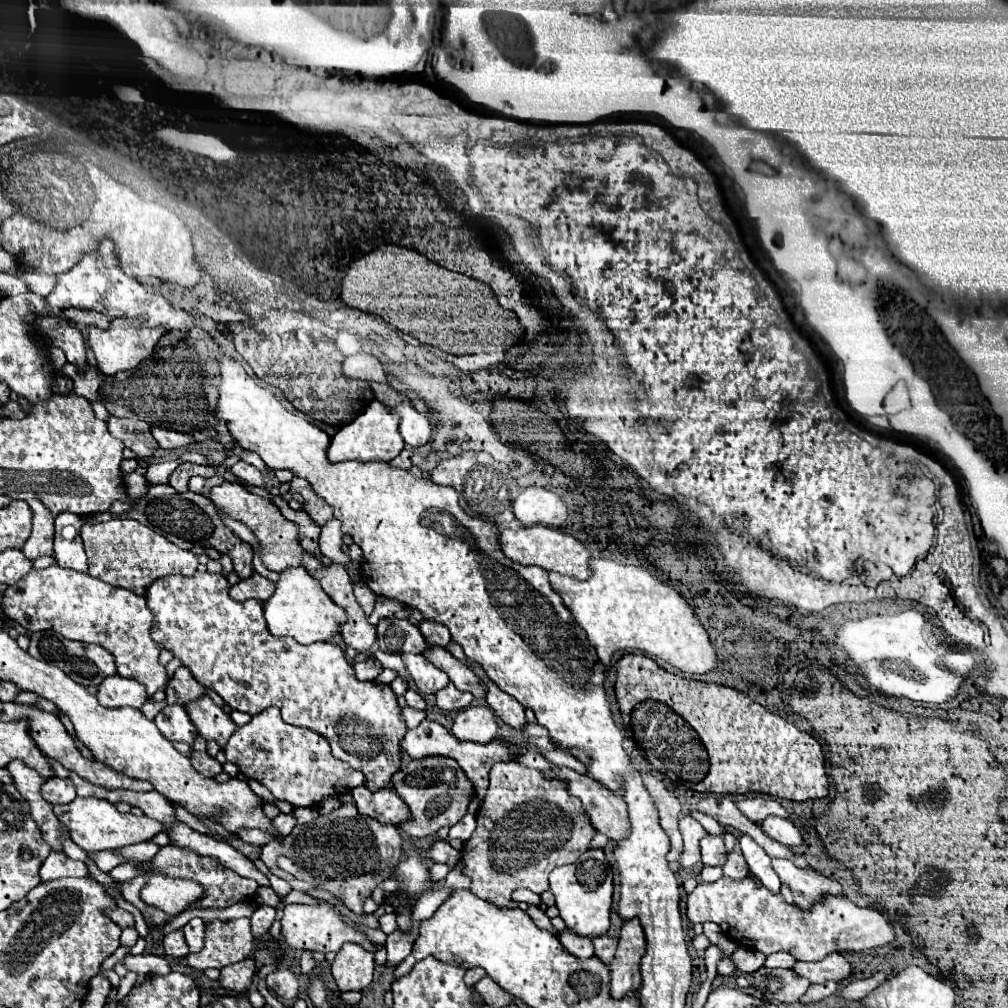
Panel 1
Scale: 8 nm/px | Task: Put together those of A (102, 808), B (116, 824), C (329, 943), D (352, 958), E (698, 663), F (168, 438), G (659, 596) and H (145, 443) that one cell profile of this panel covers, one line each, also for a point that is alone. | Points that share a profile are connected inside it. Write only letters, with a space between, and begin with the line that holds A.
A B
C
D
E G
F
H

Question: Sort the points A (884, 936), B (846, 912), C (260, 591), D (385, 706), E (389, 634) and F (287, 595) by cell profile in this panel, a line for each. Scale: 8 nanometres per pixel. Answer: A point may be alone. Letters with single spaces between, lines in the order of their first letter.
A B
C
D
E
F

